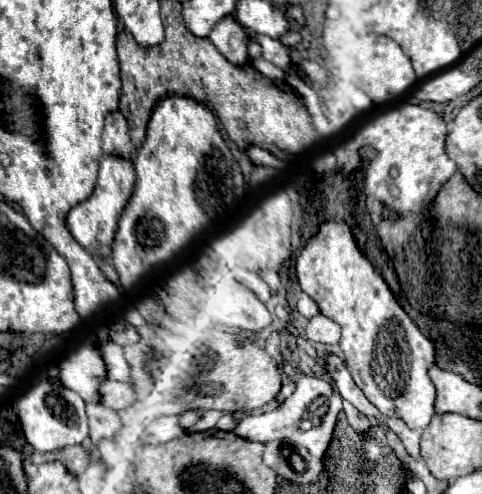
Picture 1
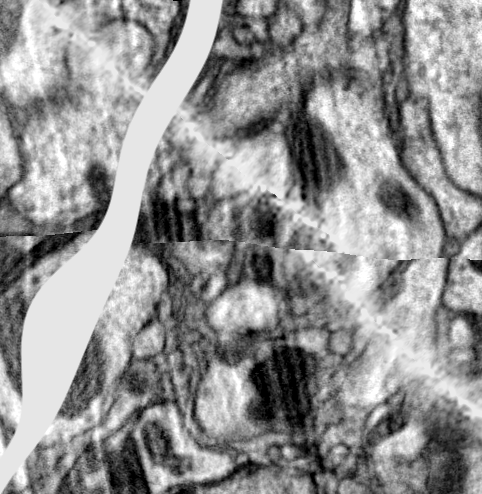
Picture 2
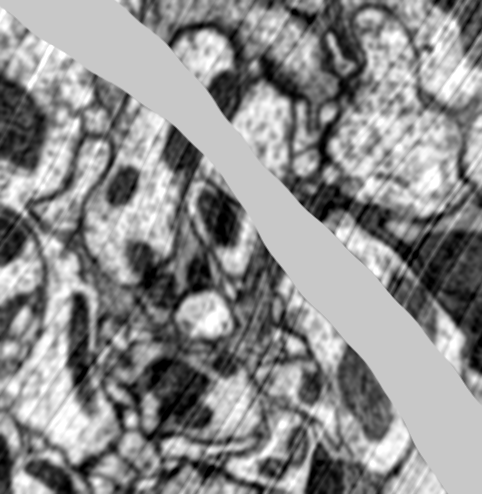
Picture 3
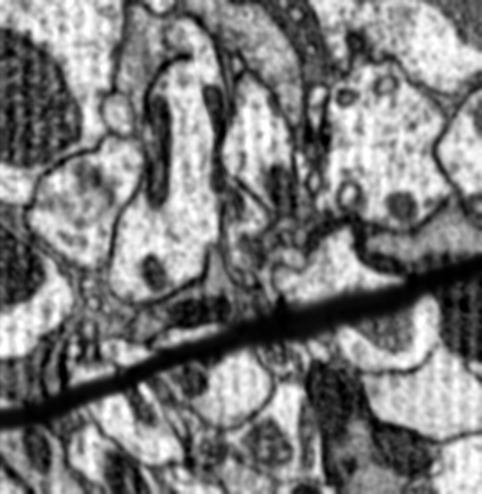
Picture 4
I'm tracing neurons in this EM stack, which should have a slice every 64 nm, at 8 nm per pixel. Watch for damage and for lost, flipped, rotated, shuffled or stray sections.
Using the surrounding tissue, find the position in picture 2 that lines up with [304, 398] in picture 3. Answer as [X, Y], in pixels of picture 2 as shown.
[147, 389]

